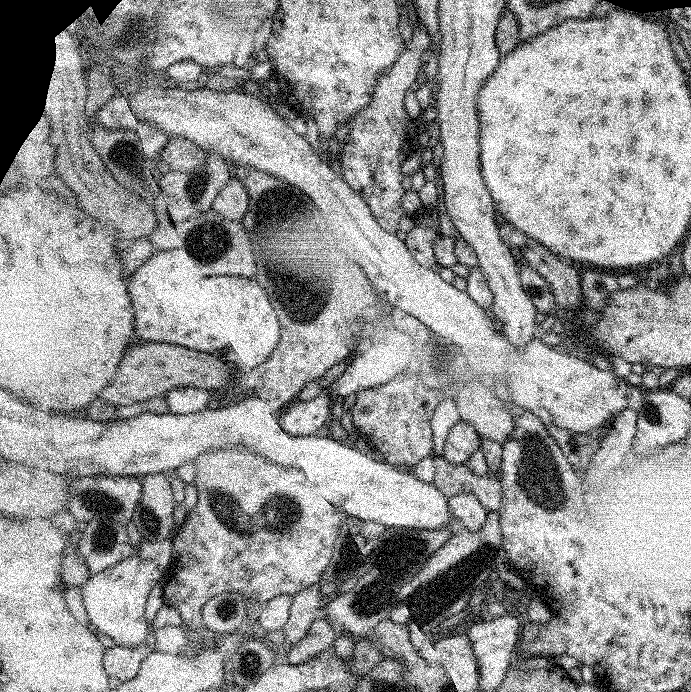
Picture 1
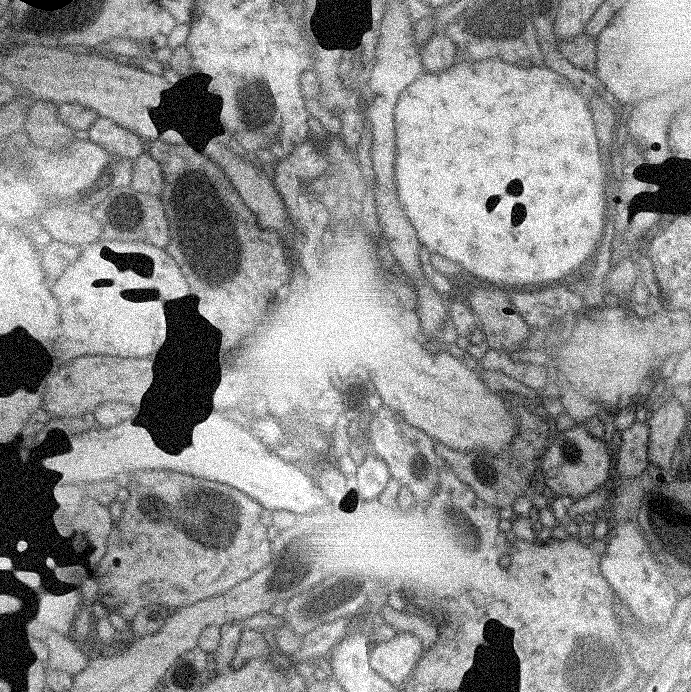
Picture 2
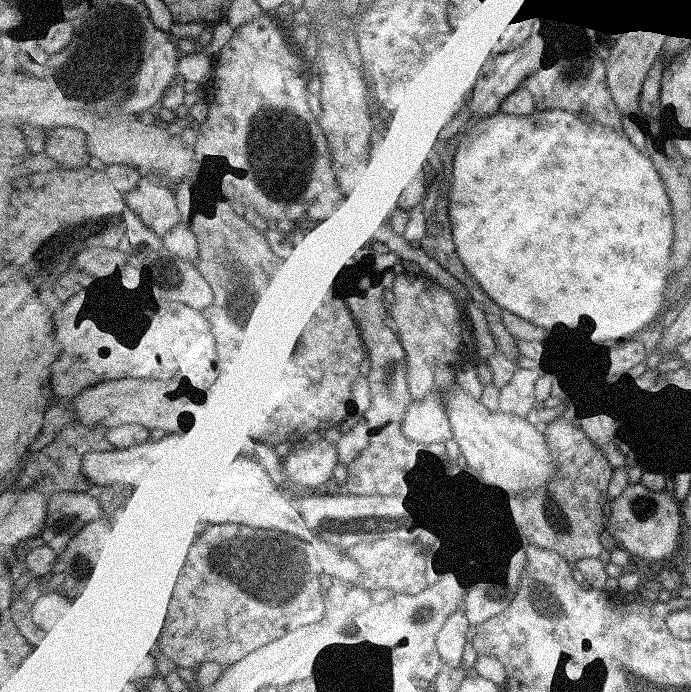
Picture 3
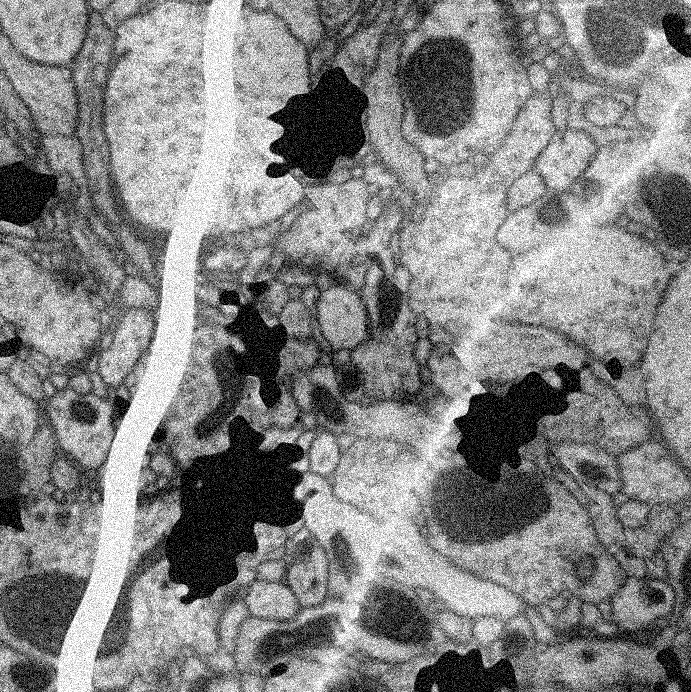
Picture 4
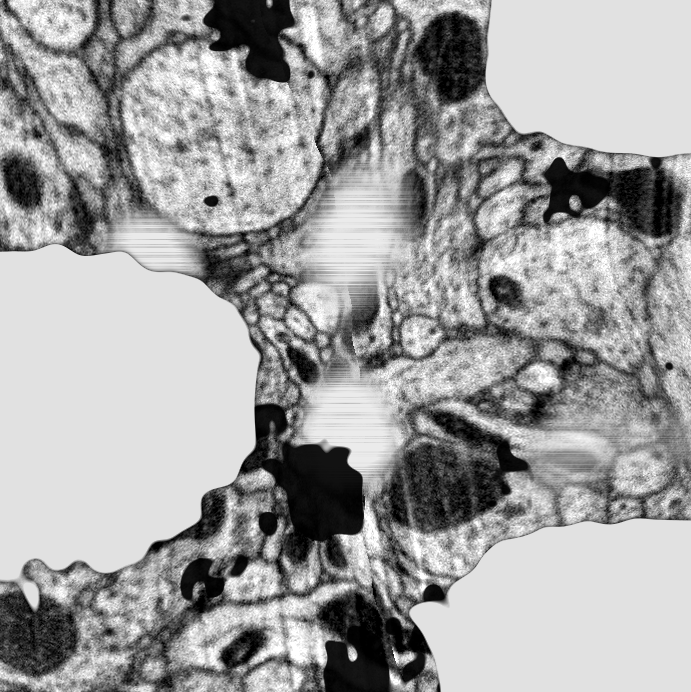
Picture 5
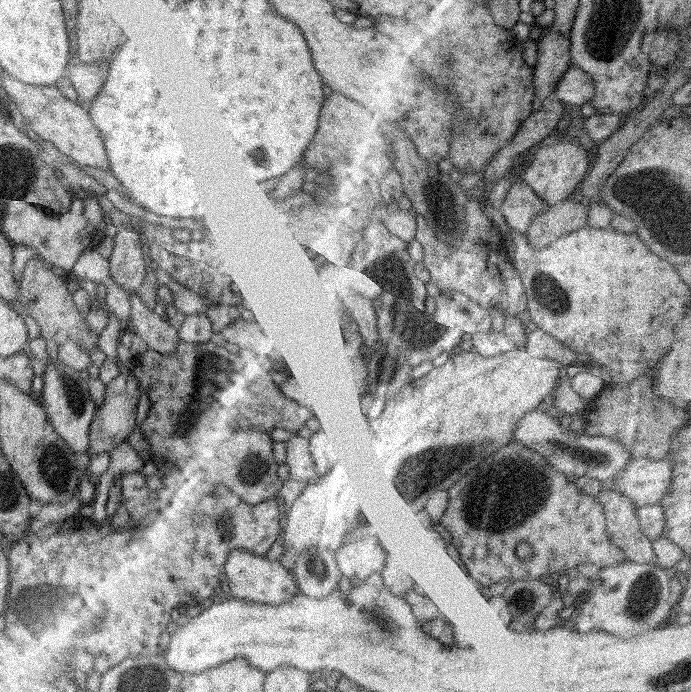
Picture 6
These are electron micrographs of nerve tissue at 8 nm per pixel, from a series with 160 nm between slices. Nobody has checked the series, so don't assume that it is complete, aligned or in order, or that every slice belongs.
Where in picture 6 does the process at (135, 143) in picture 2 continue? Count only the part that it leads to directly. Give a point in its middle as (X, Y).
(556, 171)

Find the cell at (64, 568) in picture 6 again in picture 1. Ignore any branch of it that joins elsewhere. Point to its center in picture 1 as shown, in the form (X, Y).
(625, 602)

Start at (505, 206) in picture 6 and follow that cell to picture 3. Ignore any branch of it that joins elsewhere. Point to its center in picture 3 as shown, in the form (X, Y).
(167, 278)

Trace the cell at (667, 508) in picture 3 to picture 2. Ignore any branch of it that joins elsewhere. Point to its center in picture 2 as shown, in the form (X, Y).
(575, 465)

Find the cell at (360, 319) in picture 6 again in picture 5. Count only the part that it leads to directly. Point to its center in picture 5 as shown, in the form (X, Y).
(299, 322)

